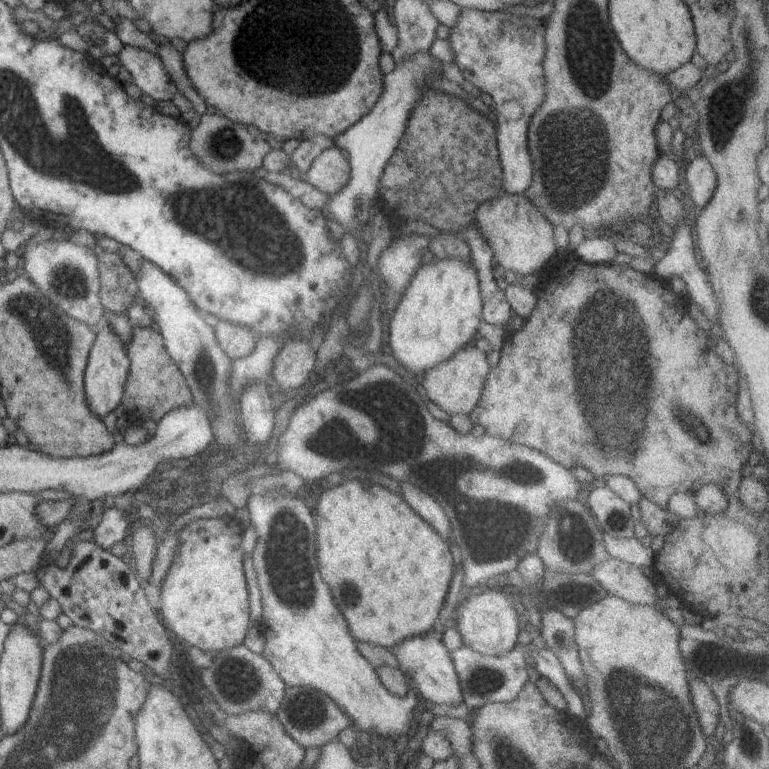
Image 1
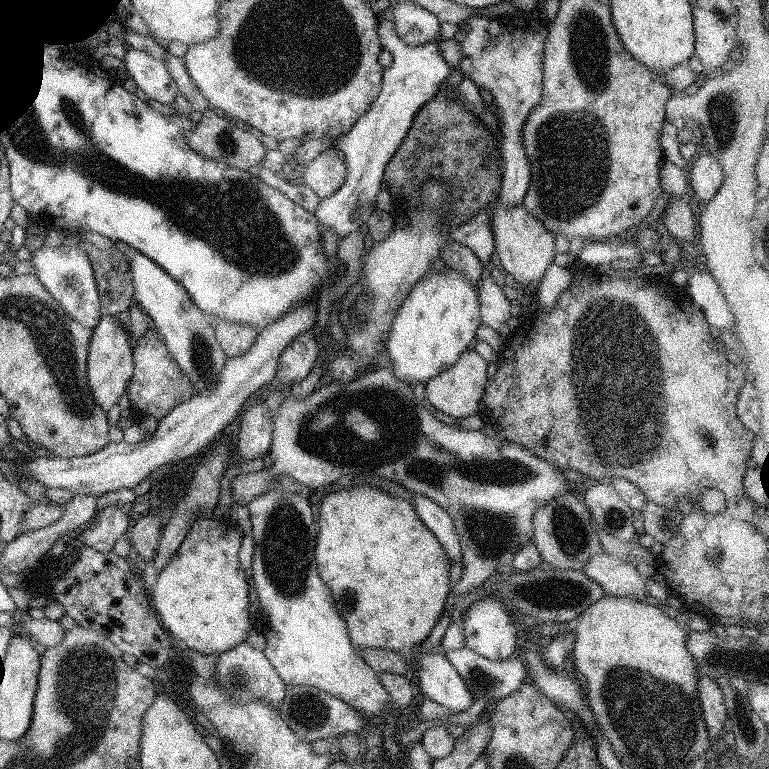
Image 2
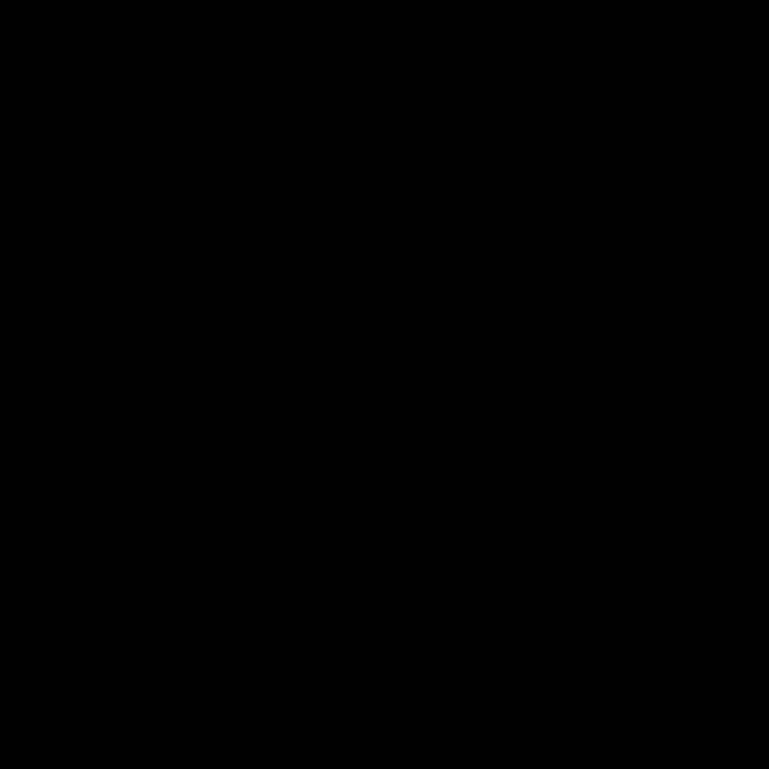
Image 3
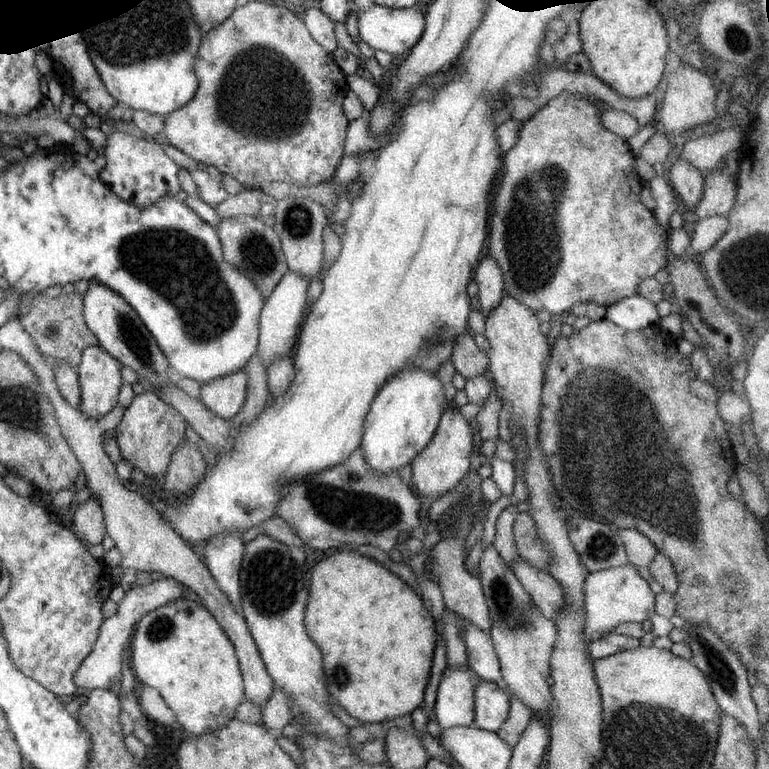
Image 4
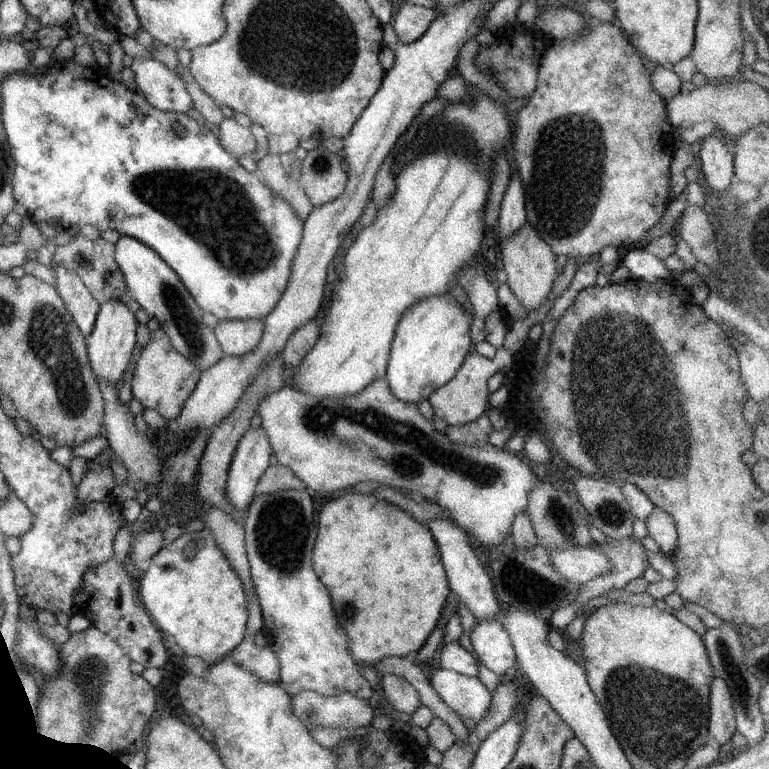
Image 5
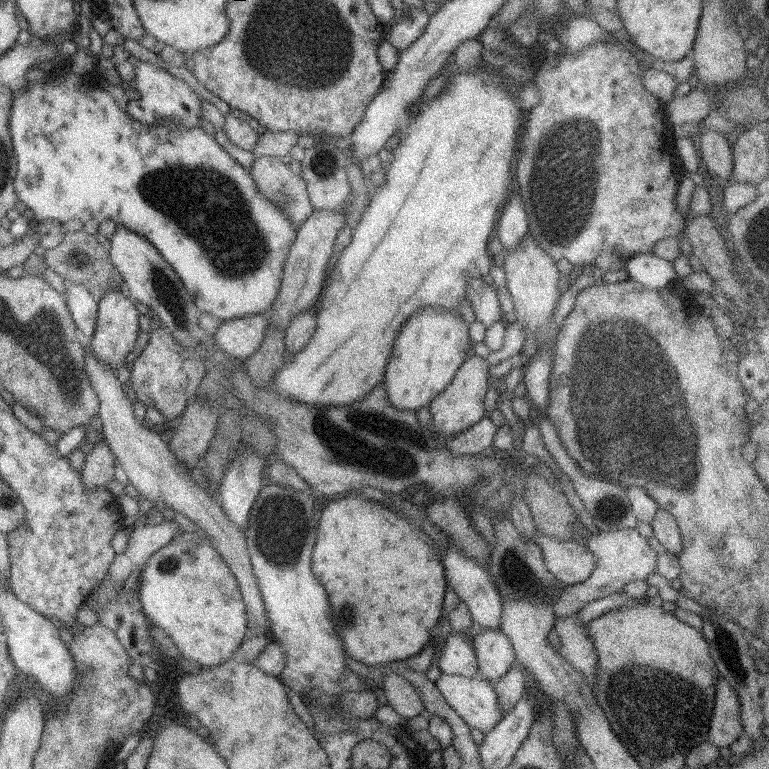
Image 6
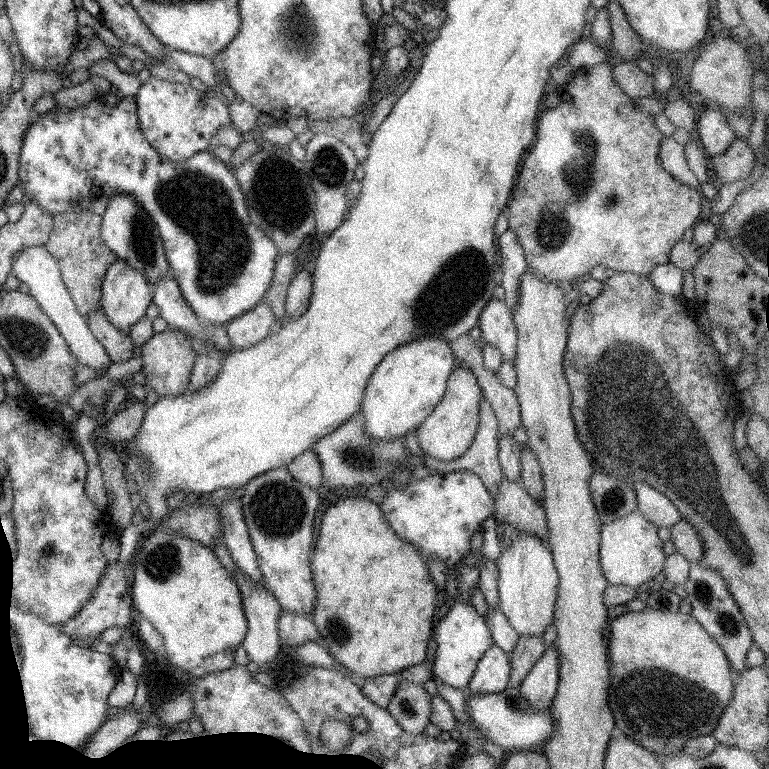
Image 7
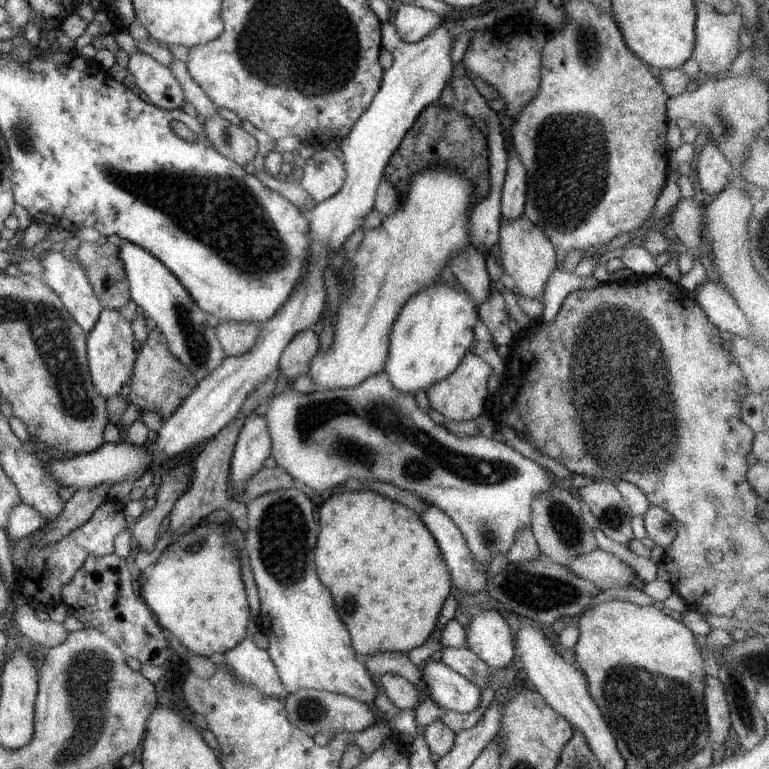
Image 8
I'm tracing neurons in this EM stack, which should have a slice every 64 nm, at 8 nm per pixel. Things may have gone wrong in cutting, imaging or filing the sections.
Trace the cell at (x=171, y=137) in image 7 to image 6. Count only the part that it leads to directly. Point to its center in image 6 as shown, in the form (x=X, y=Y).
(x=162, y=97)

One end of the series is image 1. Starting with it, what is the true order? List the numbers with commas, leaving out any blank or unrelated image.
1, 2, 8, 5, 6, 4, 7

